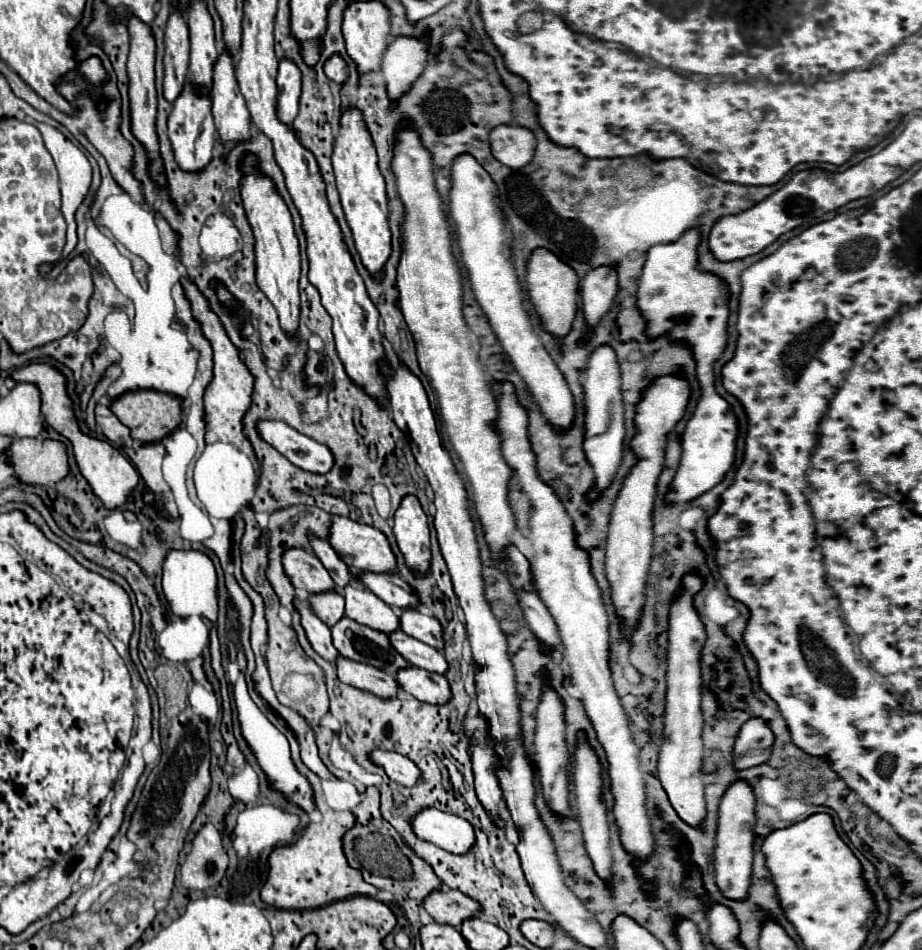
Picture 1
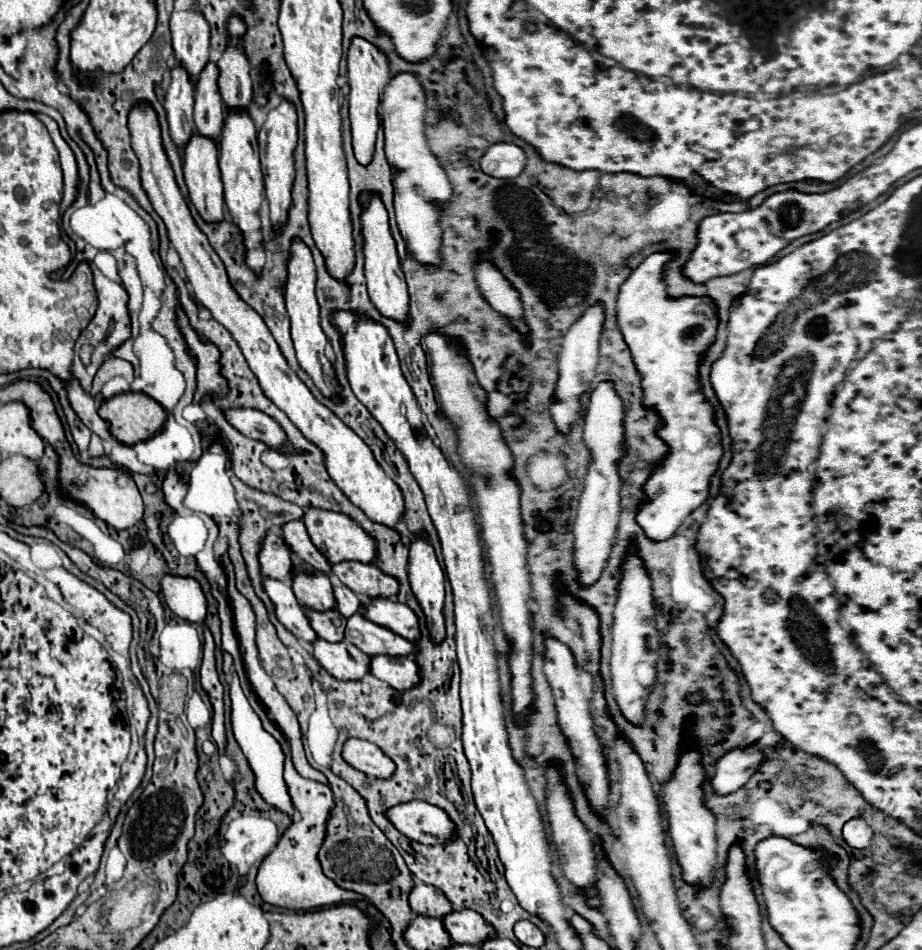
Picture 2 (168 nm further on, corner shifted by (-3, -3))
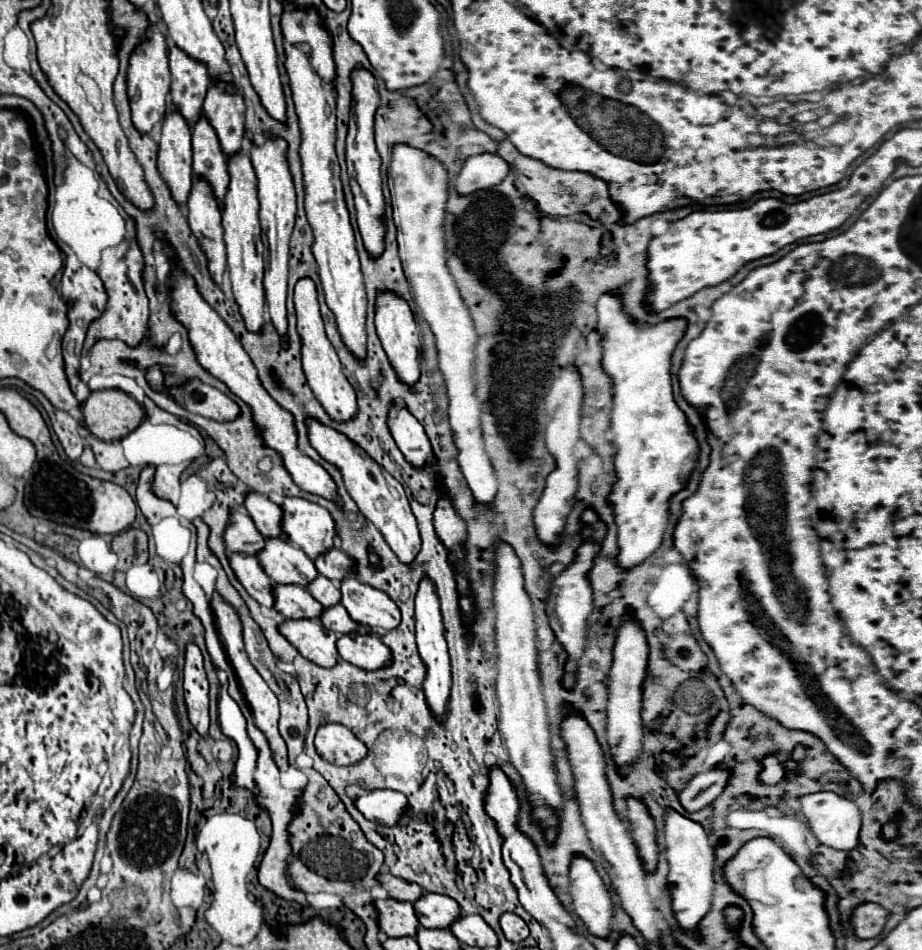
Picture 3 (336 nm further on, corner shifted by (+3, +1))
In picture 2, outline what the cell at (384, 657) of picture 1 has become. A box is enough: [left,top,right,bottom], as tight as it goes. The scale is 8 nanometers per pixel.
[309,610,347,642]

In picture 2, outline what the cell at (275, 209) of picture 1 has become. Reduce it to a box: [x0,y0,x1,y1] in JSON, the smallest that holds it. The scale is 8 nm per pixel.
[285,240,333,398]

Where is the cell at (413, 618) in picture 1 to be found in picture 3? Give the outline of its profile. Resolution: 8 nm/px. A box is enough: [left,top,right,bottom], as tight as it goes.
[341,574,401,632]

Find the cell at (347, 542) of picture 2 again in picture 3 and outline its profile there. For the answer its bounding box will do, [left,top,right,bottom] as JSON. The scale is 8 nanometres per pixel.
[281,498,335,558]

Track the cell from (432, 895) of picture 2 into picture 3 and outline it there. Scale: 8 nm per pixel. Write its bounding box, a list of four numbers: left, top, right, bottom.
[377,872,421,902]

